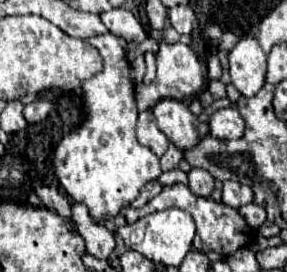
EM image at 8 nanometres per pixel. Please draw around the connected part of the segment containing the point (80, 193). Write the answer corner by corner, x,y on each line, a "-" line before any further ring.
97,35
87,39
93,47
99,49
105,69
95,77
83,81
85,91
85,109
87,117
79,129
71,131
61,139
55,149
55,175
65,187
67,195
85,203
91,211
91,217
103,221
105,215
115,217
121,207
131,205
141,187
157,179
163,171
159,159
141,159
141,151
151,151
139,147
129,147
129,143
139,143
135,137
137,123
137,105
135,105
135,87
129,79
129,63
125,59
125,49
115,35

